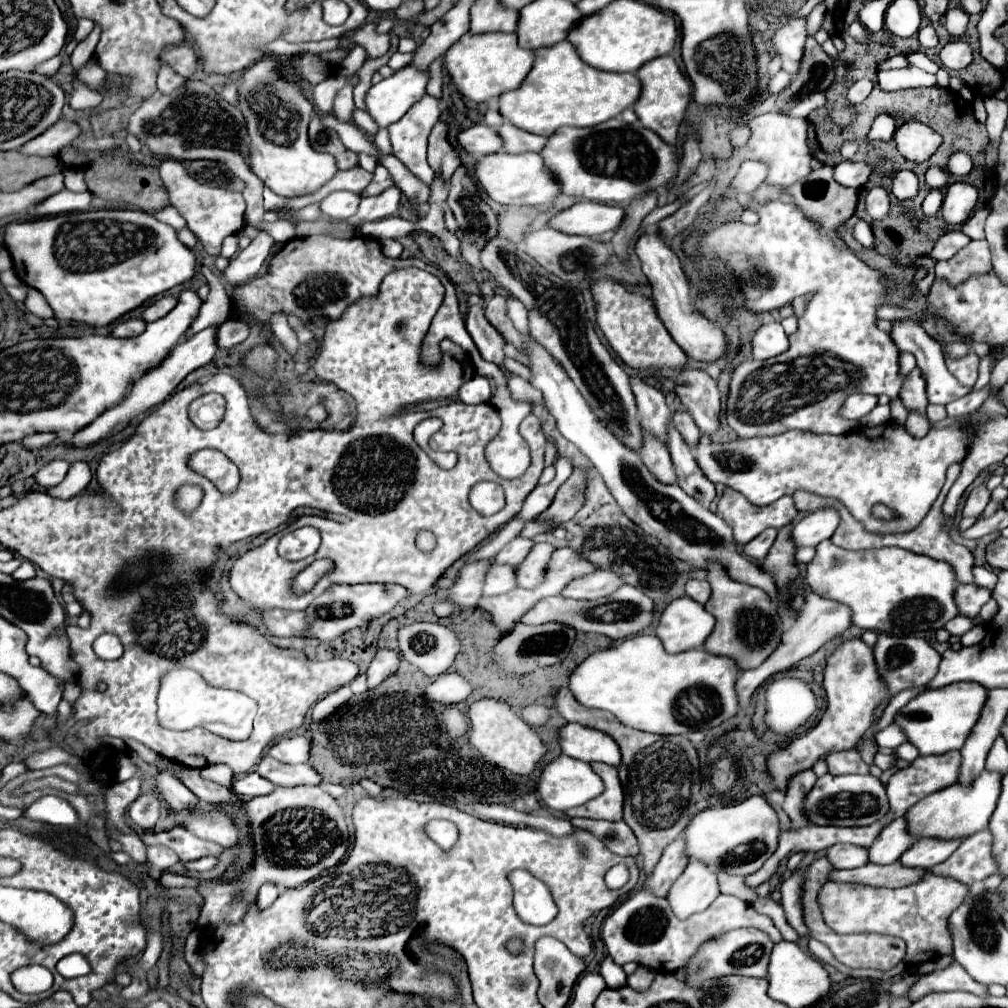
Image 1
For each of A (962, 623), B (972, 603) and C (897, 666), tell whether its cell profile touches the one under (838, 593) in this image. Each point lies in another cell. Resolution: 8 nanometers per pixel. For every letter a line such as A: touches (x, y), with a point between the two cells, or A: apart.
A: touches (949, 620)
B: touches (954, 600)
C: touches (894, 635)

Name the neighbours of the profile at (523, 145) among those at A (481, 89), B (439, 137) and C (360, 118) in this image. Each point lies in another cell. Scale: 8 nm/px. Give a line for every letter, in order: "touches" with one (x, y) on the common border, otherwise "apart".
A: apart
B: apart
C: apart

